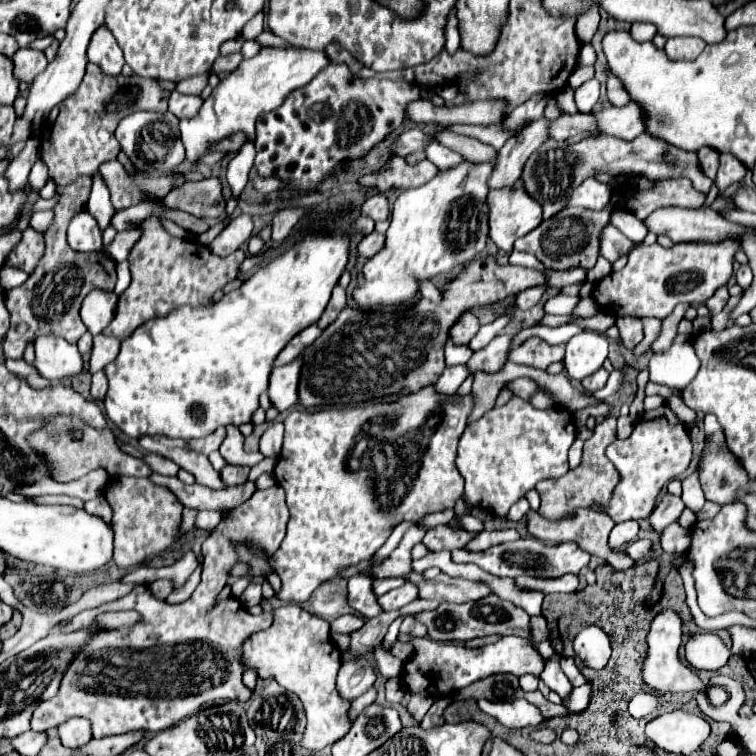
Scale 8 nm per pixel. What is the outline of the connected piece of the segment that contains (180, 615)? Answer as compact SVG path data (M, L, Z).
M274 485L264 491L256 491L246 503L240 507L234 507L228 511L228 515L222 517L218 527L208 535L208 539L202 543L202 581L192 593L190 599L178 603L178 605L168 605L166 601L156 599L146 585L138 585L132 593L126 597L120 597L116 601L104 603L96 609L88 609L78 613L70 625L64 631L74 631L82 627L92 627L94 617L104 611L124 611L124 609L136 609L142 613L142 623L134 625L132 629L122 629L122 633L108 631L96 635L84 651L80 651L80 657L74 659L74 663L68 667L68 675L64 675L62 683L62 693L58 693L50 701L42 701L34 715L32 715L32 729L34 731L48 731L52 727L58 727L70 717L86 717L92 721L92 731L100 731L102 737L112 737L136 729L144 731L162 731L168 729L188 715L196 715L196 711L210 701L218 699L228 699L228 701L248 701L250 699L250 689L242 681L242 643L255 632L265 630L273 623L272 611L263 612L259 615L248 613L248 609L236 599L236 597L226 597L218 599L218 593L226 587L230 569L238 563L238 547L246 545L256 545L264 555L272 555L286 533L286 523L288 523L288 507L284 501L284 491L280 485Z

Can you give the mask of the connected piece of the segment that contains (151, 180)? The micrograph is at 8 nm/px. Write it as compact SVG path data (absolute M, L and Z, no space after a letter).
M118 161L102 163L98 173L104 179L106 187L110 189L114 209L124 209L124 207L136 205L140 201L142 193L156 193L158 197L166 197L166 193L174 187L174 181L178 177L184 177L186 181L201 181L204 179L204 176L198 171L170 173L170 175L136 173L130 179L130 175L124 171L124 167Z

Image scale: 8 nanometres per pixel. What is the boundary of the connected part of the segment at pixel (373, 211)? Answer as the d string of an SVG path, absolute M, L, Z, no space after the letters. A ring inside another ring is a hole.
M382 193L368 197L362 205L362 215L372 217L374 221L384 221L388 217L388 199Z

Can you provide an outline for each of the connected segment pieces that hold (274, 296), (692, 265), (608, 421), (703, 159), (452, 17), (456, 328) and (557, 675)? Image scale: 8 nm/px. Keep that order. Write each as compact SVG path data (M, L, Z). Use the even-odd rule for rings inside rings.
M330 223L328 235L304 235L290 249L262 265L238 289L226 293L220 301L198 307L182 305L166 317L142 323L128 339L122 341L118 357L104 367L110 381L110 389L104 399L108 419L132 439L148 433L180 437L184 441L210 435L220 425L250 423L254 411L260 407L260 395L268 391L268 379L278 353L294 335L316 323L324 313L332 289L346 267L348 243L348 237L338 233L336 223Z
M726 239L720 243L676 243L670 249L654 245L636 245L628 263L620 271L612 271L602 277L592 291L592 299L600 311L614 317L668 317L678 303L706 303L708 297L732 277L734 255L740 249L738 239Z
M608 415L600 425L594 427L594 435L584 443L584 455L582 463L576 469L570 469L566 475L558 479L544 479L536 485L540 493L540 515L550 519L550 521L562 521L562 519L572 519L576 509L582 507L608 507L610 497L620 483L620 473L612 465L612 461L606 457L606 447L616 441L616 417Z
M702 147L698 155L700 155L700 165L704 167L704 171L708 171L708 177L716 179L716 173L720 167L720 153L712 147Z
M454 9L454 11L450 11L450 15L448 15L445 49L449 54L453 55L458 50L459 46L460 34L458 31L458 19L456 17L456 9Z
M464 311L464 313L458 317L458 321L452 325L450 335L454 337L456 343L468 343L468 341L476 335L478 329L480 329L478 317L476 317L472 311Z
M554 653L550 659L546 659L546 665L544 665L544 671L542 671L542 675L540 675L540 679L552 689L552 691L556 691L560 697L566 697L568 693L570 693L570 689L572 689L572 685L570 685L570 681L566 679L566 675L562 673L562 669L560 669L560 655L558 653Z

